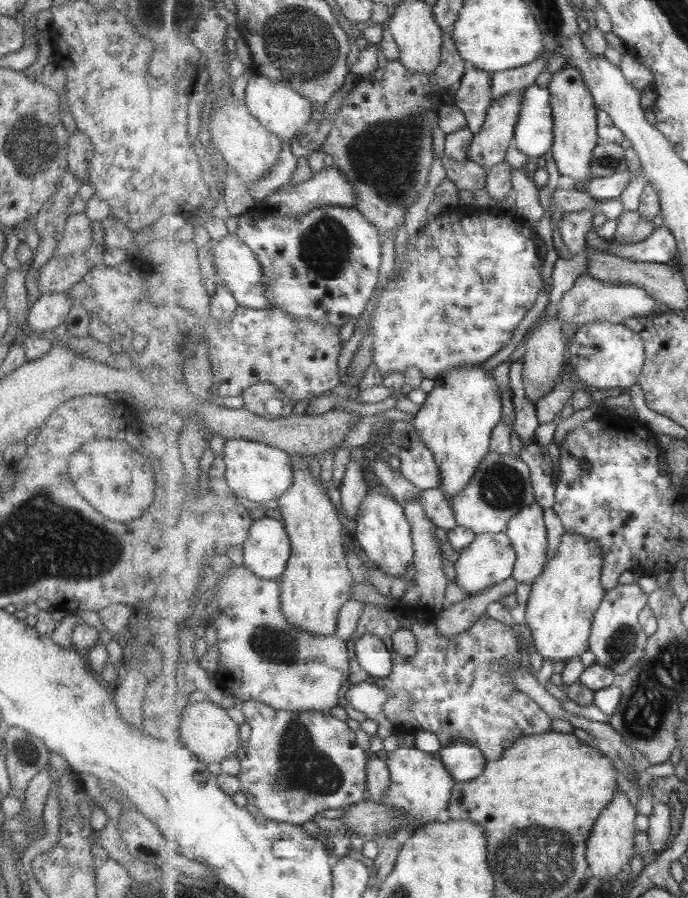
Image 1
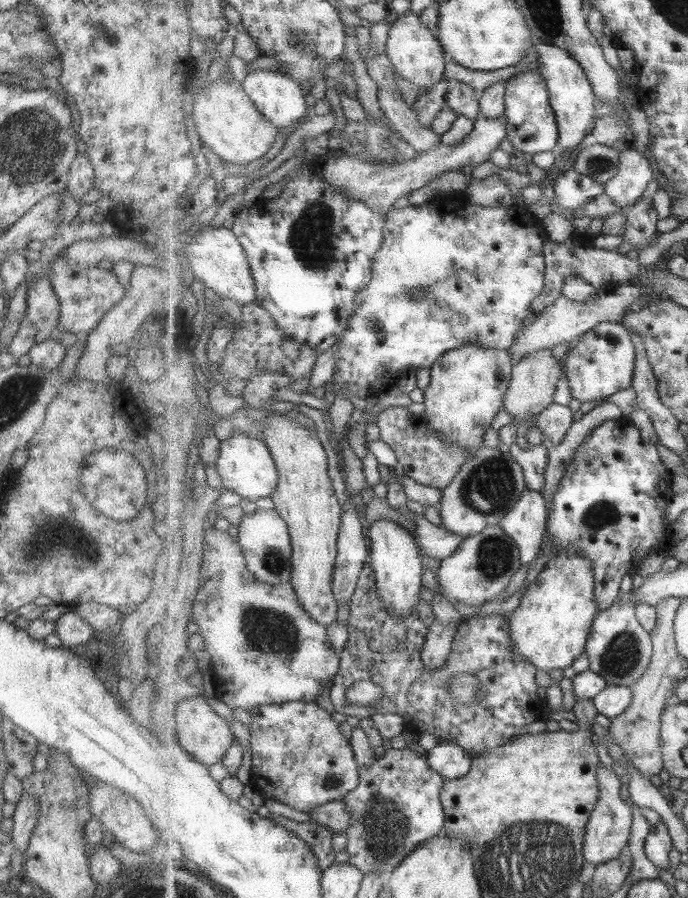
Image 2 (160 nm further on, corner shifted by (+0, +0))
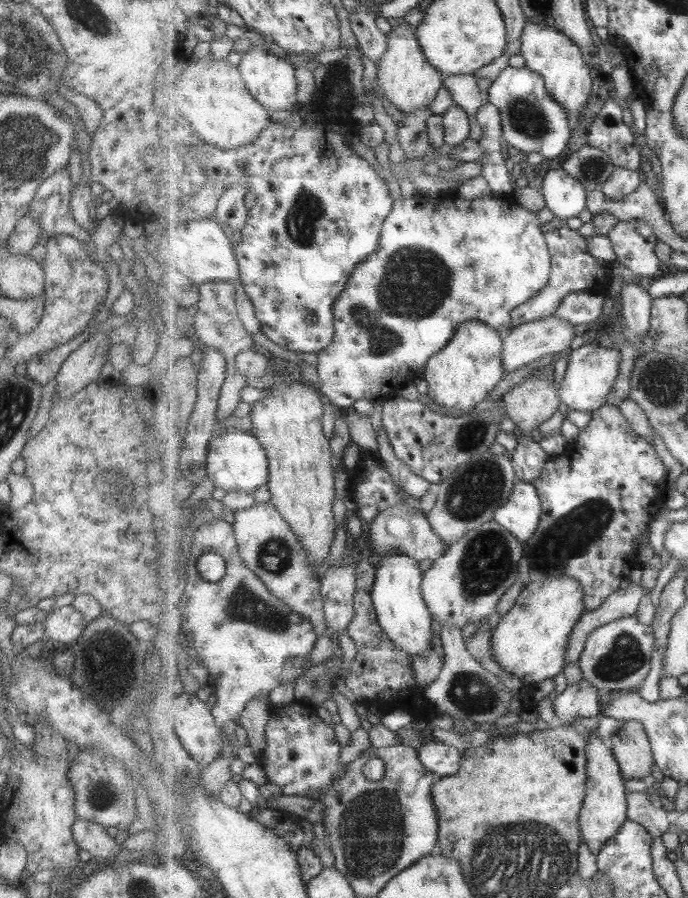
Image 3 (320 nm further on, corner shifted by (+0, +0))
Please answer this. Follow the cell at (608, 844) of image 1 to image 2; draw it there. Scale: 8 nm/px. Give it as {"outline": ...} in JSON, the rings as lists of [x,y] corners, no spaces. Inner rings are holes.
{"outline":[[[602,763],[598,766],[597,778],[601,794],[599,794],[599,800],[589,817],[584,840],[584,857],[587,862],[596,867],[627,851],[627,842],[631,836],[631,822],[633,822],[631,805],[629,806],[621,796],[621,786],[623,786],[621,778],[615,774],[613,769],[609,770]]]}

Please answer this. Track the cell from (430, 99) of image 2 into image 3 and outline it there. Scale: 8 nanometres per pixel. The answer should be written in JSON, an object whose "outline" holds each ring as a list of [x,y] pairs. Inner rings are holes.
{"outline":[[[431,105],[404,114],[402,124],[399,124],[398,137],[407,159],[423,159],[432,149],[427,121],[433,115]]]}

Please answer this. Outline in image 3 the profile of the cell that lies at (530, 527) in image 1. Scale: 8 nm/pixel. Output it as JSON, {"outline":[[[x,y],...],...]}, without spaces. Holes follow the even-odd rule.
{"outline":[[[517,480],[513,496],[503,508],[497,510],[495,520],[521,542],[527,542],[541,524],[543,504],[534,483]]]}

